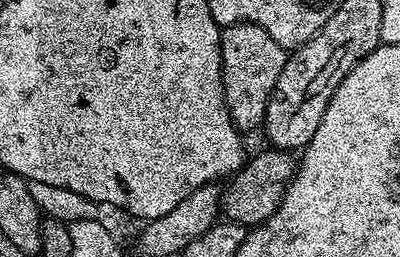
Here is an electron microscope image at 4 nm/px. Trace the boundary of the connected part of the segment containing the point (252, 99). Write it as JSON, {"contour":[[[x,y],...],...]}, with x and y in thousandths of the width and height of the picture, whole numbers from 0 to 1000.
{"contour":[[[580,89],[573,105],[553,109],[553,311],[558,315],[558,362],[563,366],[563,420],[573,432],[578,471],[588,482],[595,510],[620,518],[655,490],[663,471],[663,428],[673,405],[678,362],[688,346],[688,315],[698,315],[698,284],[708,284],[708,253],[718,226],[715,187],[698,175],[698,160],[688,160],[688,144],[678,144],[678,128],[668,128],[668,113],[658,113],[635,89]]]}

